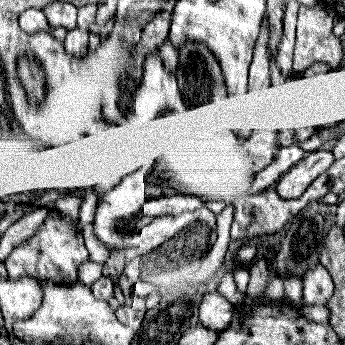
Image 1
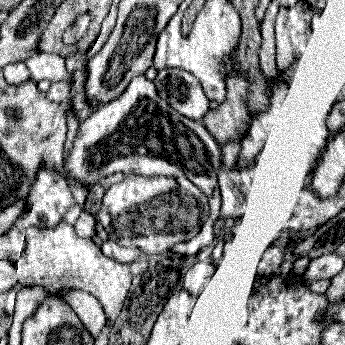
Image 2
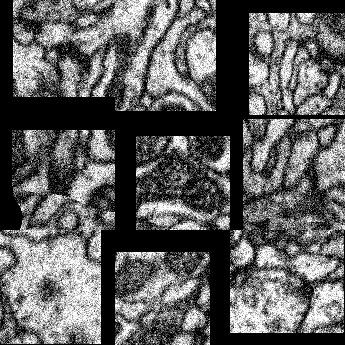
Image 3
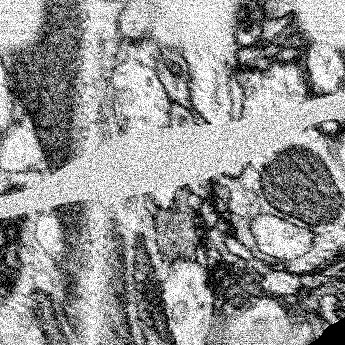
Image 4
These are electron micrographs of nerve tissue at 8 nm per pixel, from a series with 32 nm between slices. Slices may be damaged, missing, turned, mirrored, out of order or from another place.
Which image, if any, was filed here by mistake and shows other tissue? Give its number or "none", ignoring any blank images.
4

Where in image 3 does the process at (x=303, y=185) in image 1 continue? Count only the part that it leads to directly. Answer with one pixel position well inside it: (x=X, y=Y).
(x=304, y=149)

